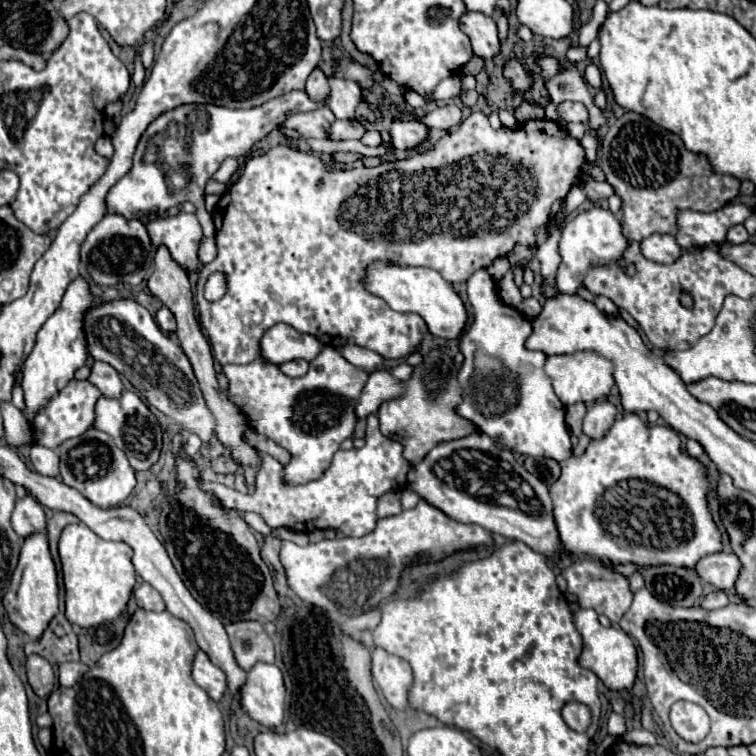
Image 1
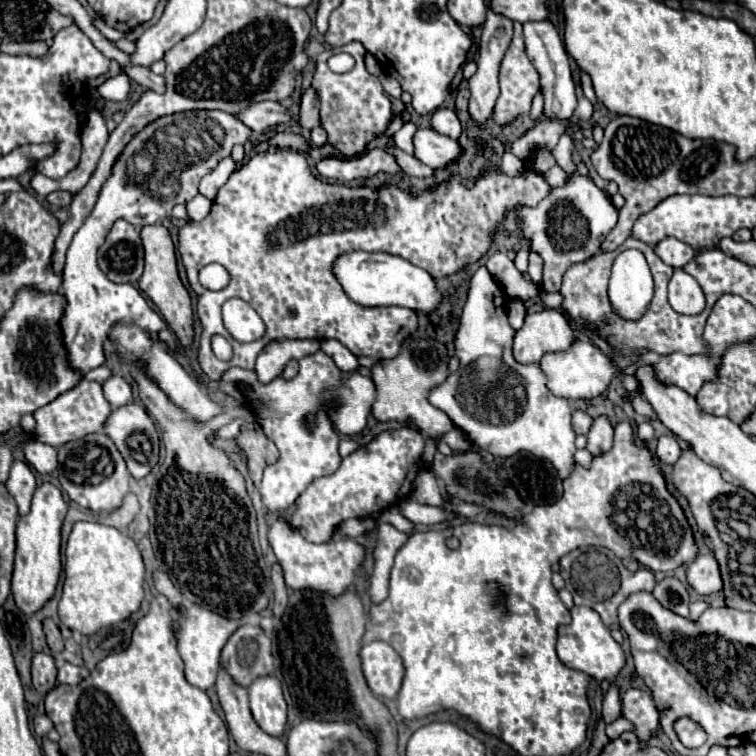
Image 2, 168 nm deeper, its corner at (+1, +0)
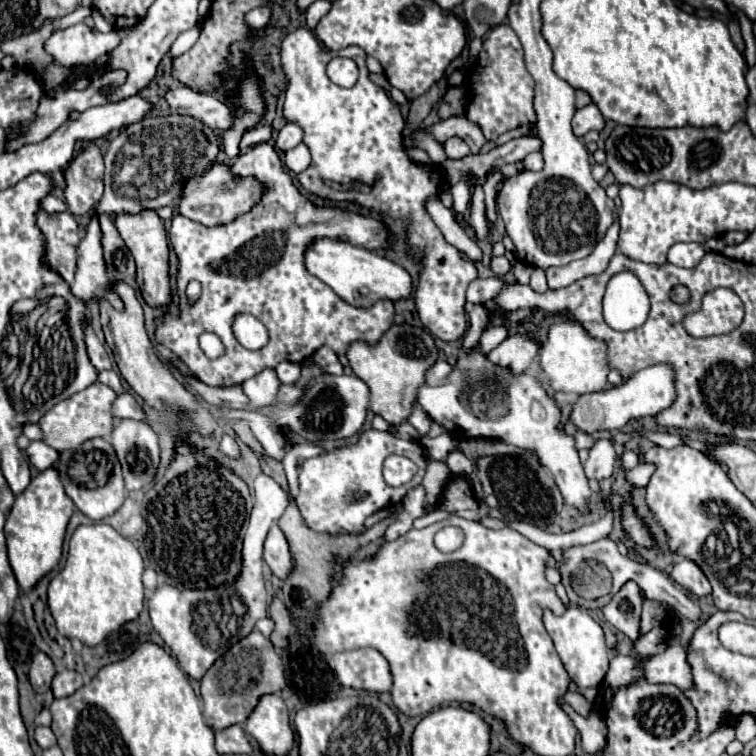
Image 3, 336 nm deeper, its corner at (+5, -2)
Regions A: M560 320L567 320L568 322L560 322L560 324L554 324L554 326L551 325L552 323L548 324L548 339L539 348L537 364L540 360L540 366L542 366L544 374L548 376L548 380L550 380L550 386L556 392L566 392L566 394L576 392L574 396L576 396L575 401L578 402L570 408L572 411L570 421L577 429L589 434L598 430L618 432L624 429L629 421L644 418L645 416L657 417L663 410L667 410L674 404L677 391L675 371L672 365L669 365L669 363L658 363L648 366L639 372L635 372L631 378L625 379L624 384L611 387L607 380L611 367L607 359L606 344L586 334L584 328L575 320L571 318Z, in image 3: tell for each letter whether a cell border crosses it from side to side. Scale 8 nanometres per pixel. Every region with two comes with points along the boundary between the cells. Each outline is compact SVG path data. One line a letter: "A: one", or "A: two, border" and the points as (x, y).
A: two, border (609, 387), (601, 391), (583, 393), (576, 397)

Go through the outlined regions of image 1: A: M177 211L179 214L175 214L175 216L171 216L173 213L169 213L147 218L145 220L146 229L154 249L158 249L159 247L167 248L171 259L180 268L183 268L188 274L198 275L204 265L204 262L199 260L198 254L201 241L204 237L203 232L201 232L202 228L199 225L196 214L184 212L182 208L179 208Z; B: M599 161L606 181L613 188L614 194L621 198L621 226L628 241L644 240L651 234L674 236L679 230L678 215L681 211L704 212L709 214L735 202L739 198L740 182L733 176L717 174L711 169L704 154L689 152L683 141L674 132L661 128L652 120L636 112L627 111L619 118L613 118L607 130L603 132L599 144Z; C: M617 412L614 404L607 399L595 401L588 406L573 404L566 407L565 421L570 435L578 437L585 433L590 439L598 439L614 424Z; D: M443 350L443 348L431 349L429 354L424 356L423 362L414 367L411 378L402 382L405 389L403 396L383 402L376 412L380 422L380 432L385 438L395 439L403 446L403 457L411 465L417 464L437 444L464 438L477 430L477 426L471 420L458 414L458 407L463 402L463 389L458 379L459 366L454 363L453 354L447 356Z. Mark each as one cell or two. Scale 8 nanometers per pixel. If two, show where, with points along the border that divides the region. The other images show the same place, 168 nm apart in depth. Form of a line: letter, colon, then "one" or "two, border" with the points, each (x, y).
A: one
B: one
C: two, border (587, 406), (582, 419), (582, 432)
D: one

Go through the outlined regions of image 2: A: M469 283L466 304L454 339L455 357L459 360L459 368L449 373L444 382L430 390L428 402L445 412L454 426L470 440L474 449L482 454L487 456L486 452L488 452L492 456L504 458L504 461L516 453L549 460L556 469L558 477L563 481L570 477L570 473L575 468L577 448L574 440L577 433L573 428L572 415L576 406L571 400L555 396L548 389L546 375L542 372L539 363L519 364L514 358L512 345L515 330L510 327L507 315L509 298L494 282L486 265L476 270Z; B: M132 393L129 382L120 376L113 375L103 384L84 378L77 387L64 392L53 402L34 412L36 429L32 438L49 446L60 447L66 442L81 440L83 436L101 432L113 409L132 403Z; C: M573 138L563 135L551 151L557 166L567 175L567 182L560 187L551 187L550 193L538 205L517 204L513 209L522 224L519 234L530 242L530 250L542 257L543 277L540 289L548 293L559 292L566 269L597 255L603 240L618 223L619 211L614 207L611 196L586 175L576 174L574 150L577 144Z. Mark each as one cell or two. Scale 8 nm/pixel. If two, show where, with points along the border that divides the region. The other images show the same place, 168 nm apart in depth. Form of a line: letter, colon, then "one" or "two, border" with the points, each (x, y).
A: one
B: two, border (102, 384), (103, 395), (112, 409)
C: one

